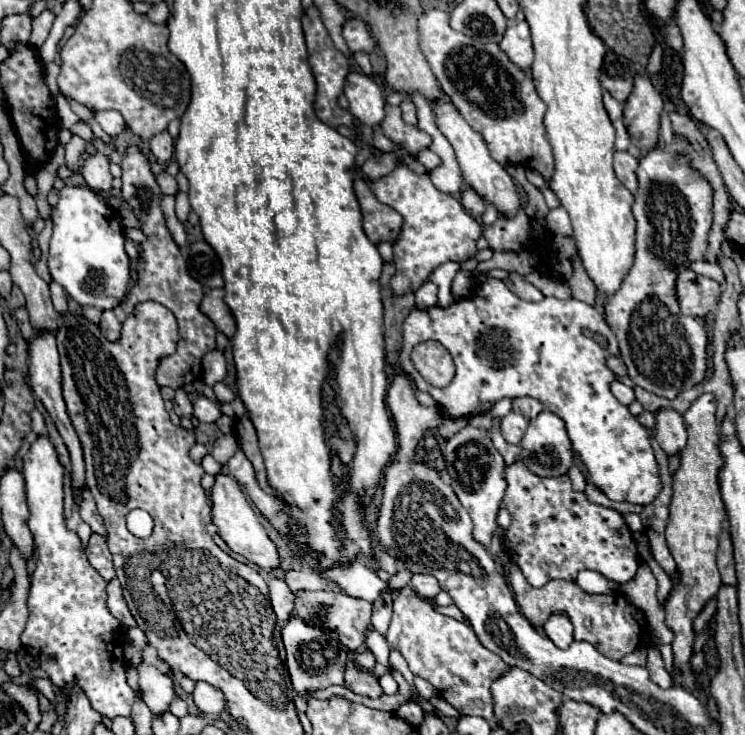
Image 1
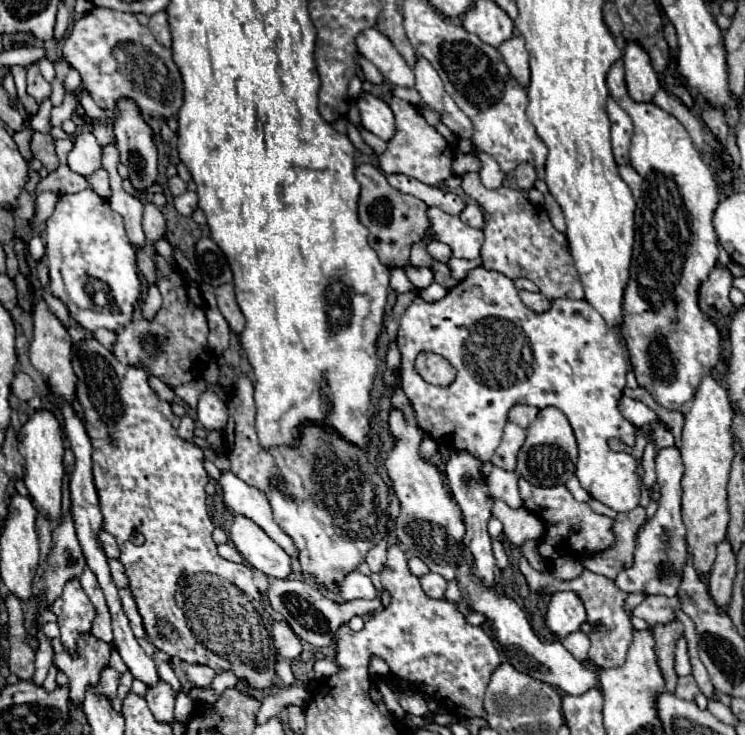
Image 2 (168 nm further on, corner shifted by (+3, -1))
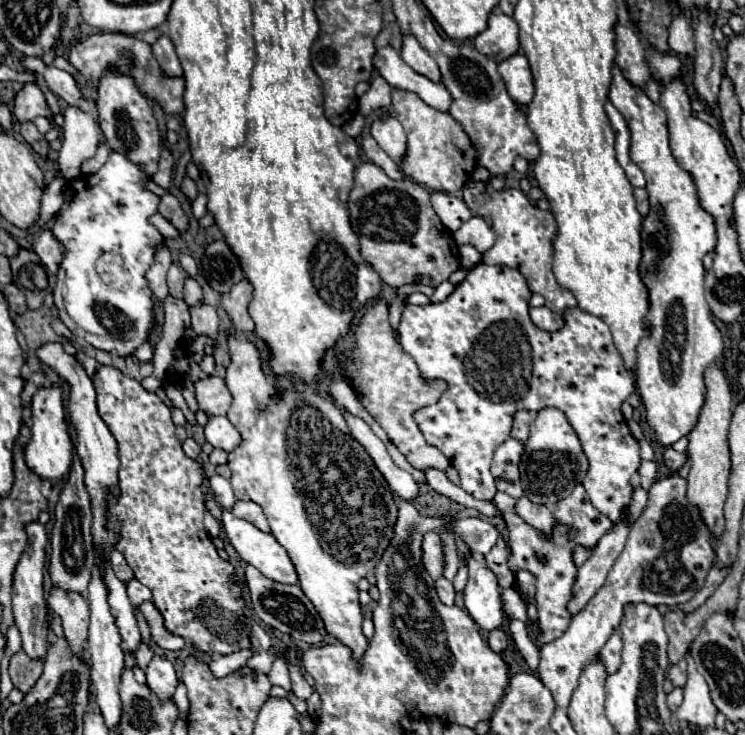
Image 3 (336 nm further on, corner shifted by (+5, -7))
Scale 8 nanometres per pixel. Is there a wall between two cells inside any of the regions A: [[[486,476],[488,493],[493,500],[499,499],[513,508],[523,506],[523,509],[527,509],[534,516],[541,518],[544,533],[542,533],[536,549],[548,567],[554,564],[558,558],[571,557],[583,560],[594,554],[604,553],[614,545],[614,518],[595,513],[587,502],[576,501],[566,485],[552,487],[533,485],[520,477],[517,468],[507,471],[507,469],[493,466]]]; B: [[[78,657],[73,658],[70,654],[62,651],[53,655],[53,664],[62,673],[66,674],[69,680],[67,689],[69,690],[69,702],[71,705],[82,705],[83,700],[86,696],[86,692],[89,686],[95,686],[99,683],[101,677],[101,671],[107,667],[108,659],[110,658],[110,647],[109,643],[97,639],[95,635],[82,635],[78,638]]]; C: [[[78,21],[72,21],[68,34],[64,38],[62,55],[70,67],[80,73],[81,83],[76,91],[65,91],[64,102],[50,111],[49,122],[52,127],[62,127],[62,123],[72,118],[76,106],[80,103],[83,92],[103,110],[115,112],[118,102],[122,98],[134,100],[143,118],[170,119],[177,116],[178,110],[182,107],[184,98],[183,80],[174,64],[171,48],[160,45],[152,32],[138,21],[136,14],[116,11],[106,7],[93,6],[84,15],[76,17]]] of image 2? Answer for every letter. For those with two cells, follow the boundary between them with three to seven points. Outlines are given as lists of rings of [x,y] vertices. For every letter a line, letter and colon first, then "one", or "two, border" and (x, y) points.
A: two, border (519, 476), (516, 484), (522, 505)
B: one
C: one

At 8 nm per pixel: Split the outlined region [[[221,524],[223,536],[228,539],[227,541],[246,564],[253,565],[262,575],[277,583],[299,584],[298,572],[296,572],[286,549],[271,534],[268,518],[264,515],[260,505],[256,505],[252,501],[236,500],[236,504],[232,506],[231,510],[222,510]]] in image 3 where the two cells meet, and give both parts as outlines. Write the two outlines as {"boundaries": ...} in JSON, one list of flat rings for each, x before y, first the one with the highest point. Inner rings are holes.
{"boundaries":[[[236,500,236,504,232,506,231,511,238,519,252,523,257,529,264,531,264,533,271,533,268,518,264,515,264,511,260,505,256,505,256,503,252,501]],[[228,509,222,510,221,524,223,536,228,539,227,541,229,541,230,545,237,551,240,558,246,564,253,565,262,575,265,575,268,579,272,579,272,581,277,581,277,583,285,585,299,584,298,572,296,572,296,568,294,568,288,552,276,541,271,533,264,533,264,531,260,531,252,523,238,519]]]}

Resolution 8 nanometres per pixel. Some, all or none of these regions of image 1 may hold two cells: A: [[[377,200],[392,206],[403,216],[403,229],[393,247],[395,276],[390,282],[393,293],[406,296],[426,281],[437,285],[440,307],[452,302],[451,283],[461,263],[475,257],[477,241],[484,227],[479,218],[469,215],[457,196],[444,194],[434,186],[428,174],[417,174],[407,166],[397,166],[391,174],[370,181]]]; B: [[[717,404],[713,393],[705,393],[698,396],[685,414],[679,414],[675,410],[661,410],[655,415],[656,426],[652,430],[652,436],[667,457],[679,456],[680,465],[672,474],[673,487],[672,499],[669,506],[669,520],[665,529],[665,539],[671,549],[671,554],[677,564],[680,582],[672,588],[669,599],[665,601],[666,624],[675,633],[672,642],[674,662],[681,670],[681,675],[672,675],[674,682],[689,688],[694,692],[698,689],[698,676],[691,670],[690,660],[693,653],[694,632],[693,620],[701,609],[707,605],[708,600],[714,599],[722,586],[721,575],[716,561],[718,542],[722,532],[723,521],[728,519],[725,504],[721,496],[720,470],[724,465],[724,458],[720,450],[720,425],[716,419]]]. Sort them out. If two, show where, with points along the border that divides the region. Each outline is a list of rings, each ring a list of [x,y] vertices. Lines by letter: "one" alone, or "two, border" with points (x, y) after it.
A: two, border (460, 263), (457, 261), (441, 263), (426, 278), (427, 280)
B: two, border (682, 415), (687, 438), (679, 455)

